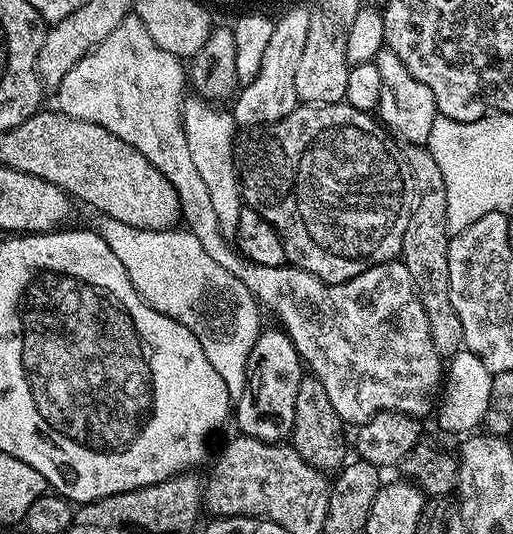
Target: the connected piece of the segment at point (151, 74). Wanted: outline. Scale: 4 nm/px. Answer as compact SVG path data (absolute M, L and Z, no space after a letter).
M128 16L91 53L77 60L77 64L65 72L61 84L54 91L54 105L62 114L77 120L89 120L89 124L105 128L145 156L145 160L149 160L149 164L153 164L153 168L169 180L179 197L182 225L197 236L197 240L201 240L201 248L205 248L216 264L221 264L225 272L237 276L237 280L249 288L260 307L267 309L268 306L279 317L278 325L293 340L306 369L319 378L321 384L325 384L329 401L333 403L333 408L337 408L337 416L341 416L343 423L362 424L386 410L414 416L430 415L444 380L445 362L429 336L429 320L415 291L413 276L409 276L409 268L405 268L402 260L392 260L377 264L361 272L361 276L353 276L344 282L323 282L296 266L284 264L269 268L250 262L240 254L221 232L221 223L209 200L209 192L201 176L197 176L189 144L185 144L183 82L185 86L185 66L179 57L161 49L153 36L145 32L145 24L141 24L138 16Z

